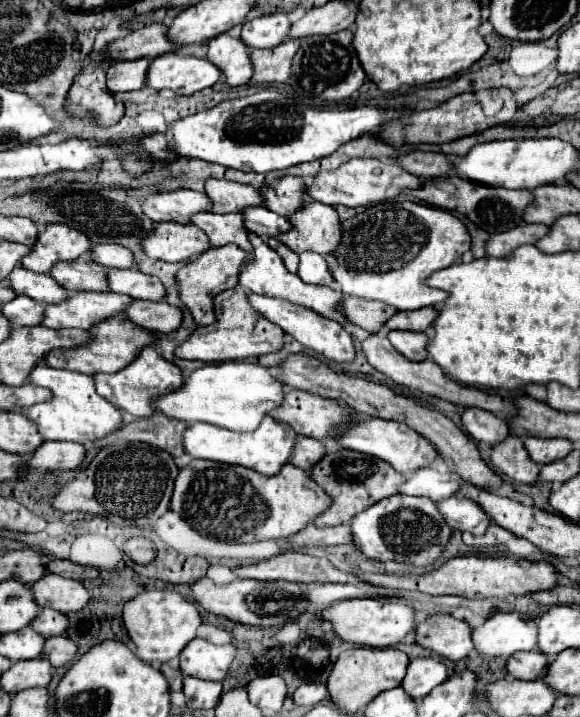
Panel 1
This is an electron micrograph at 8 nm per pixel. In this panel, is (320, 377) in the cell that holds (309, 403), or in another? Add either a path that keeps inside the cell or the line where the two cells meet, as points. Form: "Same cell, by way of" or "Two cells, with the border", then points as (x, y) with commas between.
Two cells, with the border (286, 390), (298, 389), (318, 394), (322, 398), (342, 402), (342, 404), (349, 406), (352, 412)

